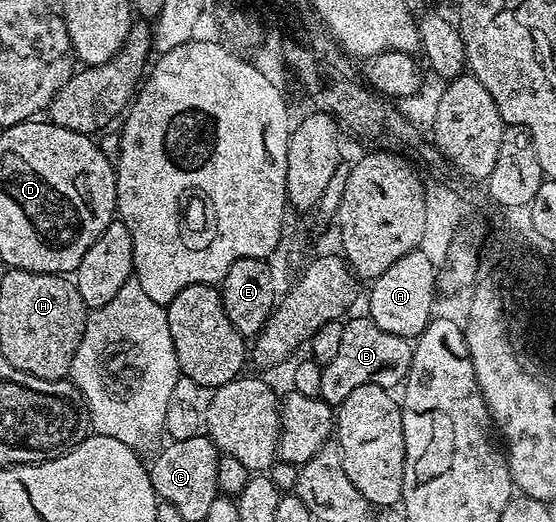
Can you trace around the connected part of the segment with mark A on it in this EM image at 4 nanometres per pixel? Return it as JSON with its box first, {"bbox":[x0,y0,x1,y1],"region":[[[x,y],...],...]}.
{"bbox":[368,249,436,340],"region":[[[420,249],[408,252],[400,260],[396,260],[396,264],[388,268],[388,272],[373,279],[371,286],[374,287],[370,290],[370,311],[368,311],[370,321],[376,324],[376,328],[384,328],[384,332],[392,332],[392,336],[411,340],[417,338],[436,314],[434,311],[434,273],[436,273],[436,267],[432,260]]]}

